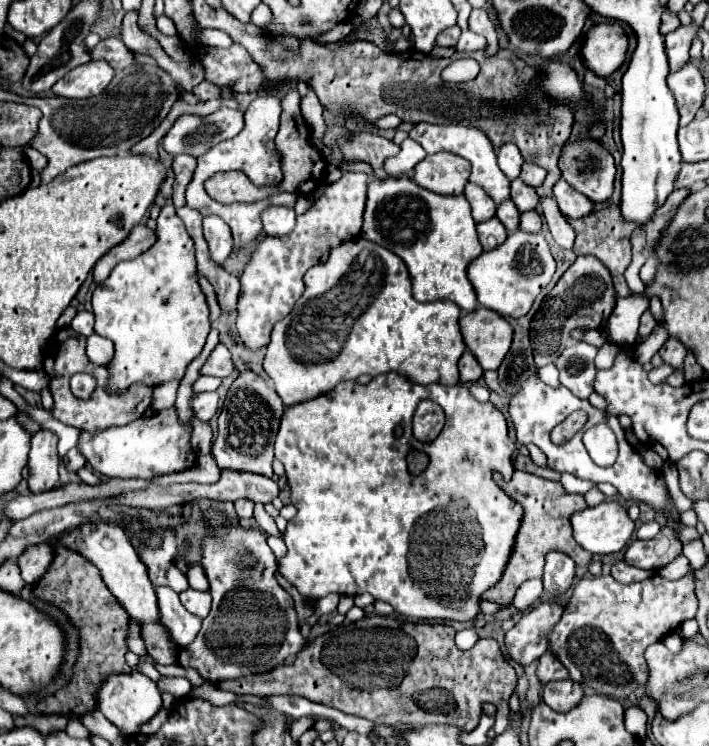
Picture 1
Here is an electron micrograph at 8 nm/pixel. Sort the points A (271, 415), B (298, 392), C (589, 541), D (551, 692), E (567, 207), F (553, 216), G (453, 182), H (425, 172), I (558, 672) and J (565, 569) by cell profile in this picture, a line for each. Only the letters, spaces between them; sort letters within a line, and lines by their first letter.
A
B
C
D
E
F
G H
I
J

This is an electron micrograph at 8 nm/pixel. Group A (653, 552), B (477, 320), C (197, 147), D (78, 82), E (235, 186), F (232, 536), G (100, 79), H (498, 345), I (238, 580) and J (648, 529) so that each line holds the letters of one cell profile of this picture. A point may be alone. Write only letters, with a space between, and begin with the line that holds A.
A
B H
C
D G
E
F I
J

